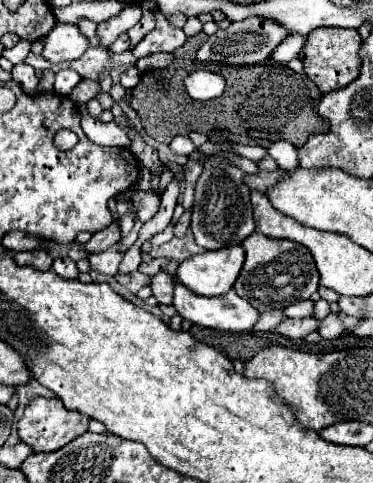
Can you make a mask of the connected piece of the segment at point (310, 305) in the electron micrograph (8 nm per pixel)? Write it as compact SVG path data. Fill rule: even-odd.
M304 299L304 301L298 301L298 303L290 305L290 307L286 307L284 313L286 313L288 317L306 317L306 315L312 315L312 313L314 313L314 305L316 305L314 301Z

